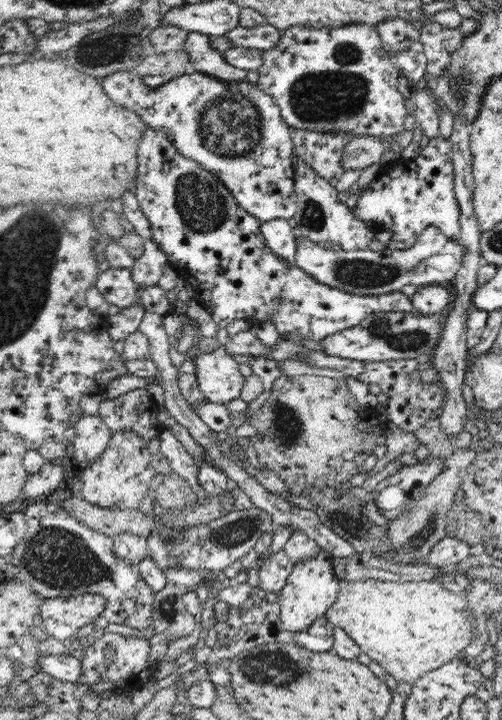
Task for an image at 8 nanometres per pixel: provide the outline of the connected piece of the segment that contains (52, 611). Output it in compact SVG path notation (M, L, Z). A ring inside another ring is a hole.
M101 594L45 599L38 608L42 625L49 636L69 640L72 644L92 632L92 623L106 610Z

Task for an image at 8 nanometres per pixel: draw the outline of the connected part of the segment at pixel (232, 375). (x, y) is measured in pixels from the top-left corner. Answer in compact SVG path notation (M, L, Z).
M222 346L210 353L196 354L195 365L198 388L206 396L212 412L220 416L227 402L240 397L245 377Z

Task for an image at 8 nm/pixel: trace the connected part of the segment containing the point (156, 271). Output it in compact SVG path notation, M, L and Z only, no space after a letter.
M152 238L144 240L145 246L136 257L131 268L131 279L137 288L158 285L166 266L170 263L164 251L152 242Z

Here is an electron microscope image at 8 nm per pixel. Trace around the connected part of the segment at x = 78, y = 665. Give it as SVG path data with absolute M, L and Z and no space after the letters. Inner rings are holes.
M67 654L40 656L33 671L41 671L62 682L81 681L85 677L84 661Z

